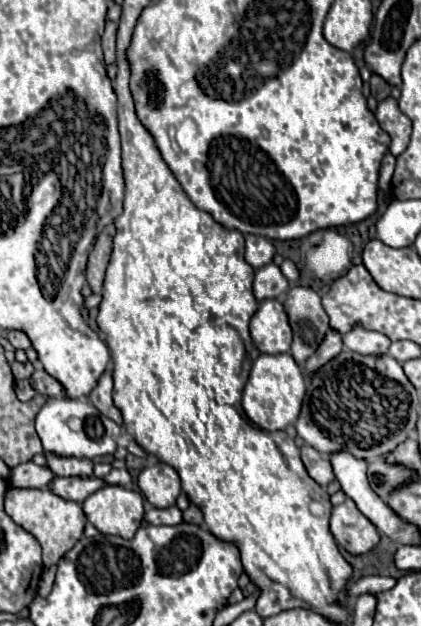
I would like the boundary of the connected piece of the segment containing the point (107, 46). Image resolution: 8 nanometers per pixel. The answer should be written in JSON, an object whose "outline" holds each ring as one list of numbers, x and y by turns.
{"outline":[[106,21,106,31,102,35,102,49,104,49,106,63,116,61,116,31,118,31,118,23]]}

